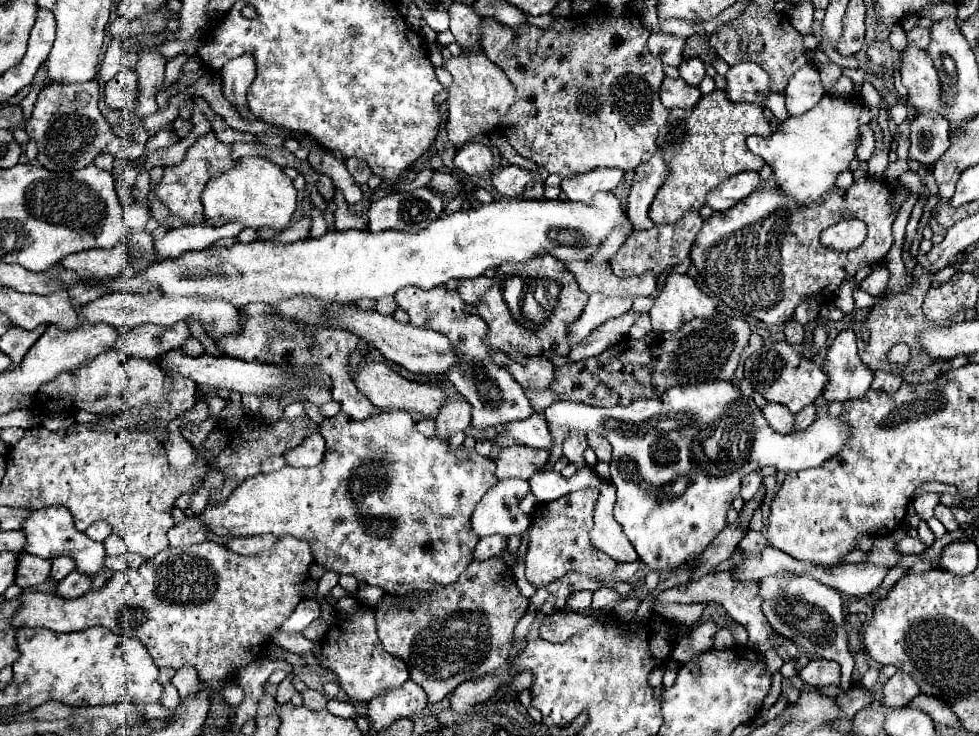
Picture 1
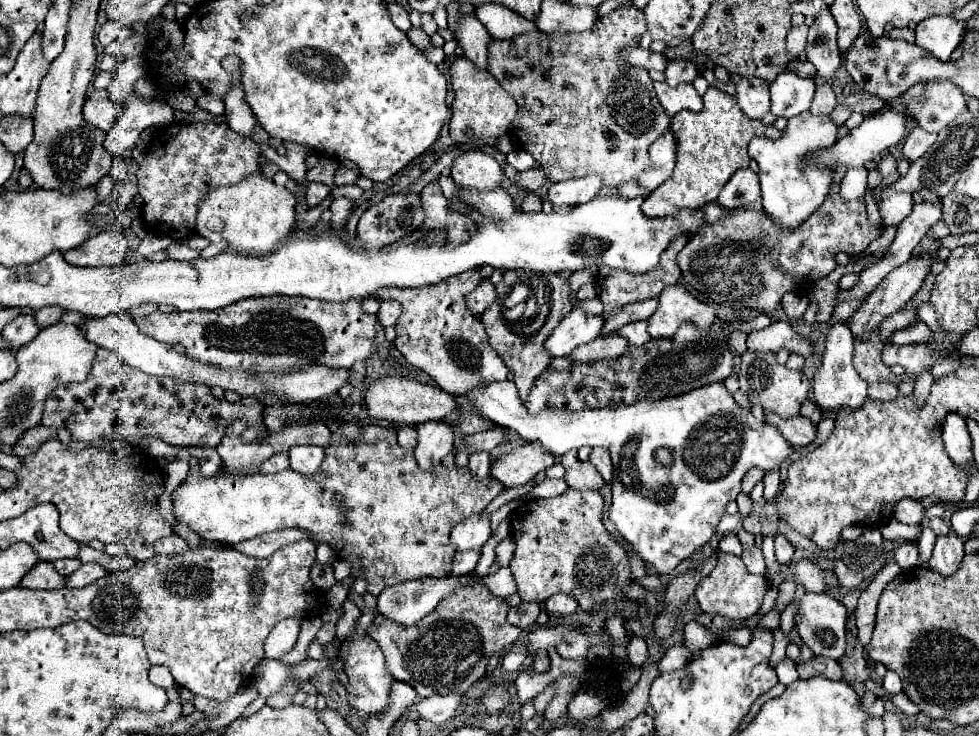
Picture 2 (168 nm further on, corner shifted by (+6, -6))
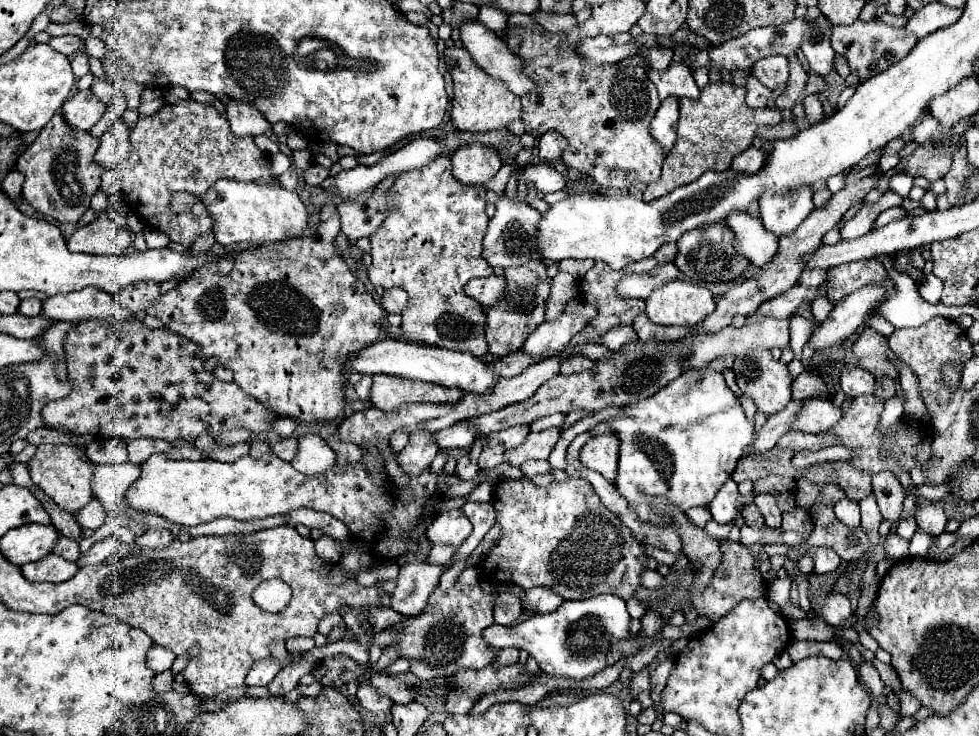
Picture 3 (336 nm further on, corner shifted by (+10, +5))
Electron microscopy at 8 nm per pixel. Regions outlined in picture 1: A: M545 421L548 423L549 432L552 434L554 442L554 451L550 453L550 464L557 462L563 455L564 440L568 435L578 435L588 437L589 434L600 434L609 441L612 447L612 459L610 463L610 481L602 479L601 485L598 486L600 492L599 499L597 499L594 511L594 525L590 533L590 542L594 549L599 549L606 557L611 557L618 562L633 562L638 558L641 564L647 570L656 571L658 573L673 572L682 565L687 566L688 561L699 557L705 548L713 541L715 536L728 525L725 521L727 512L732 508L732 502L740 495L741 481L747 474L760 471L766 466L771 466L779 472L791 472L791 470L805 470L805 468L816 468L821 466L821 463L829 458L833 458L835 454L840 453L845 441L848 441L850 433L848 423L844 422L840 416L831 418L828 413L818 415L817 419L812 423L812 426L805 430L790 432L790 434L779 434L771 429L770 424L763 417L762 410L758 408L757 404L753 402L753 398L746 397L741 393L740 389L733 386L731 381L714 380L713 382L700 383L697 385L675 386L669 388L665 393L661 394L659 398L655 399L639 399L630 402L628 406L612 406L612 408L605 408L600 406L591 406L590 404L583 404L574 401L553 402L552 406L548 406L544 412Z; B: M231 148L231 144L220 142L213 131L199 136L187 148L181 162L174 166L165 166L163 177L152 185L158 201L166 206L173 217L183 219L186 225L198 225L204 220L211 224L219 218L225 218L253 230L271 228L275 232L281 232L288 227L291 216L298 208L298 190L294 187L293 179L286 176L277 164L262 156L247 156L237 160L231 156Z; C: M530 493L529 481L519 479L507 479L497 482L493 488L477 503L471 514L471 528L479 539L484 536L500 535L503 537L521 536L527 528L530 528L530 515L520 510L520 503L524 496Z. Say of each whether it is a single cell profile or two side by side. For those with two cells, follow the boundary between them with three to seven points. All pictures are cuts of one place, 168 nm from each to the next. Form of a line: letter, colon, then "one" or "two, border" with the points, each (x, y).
A: two, border (609, 481), (614, 485), (615, 489), (612, 515), (638, 557)
B: two, border (238, 160), (231, 169), (215, 175), (200, 192), (199, 198), (203, 208), (204, 219)
C: one

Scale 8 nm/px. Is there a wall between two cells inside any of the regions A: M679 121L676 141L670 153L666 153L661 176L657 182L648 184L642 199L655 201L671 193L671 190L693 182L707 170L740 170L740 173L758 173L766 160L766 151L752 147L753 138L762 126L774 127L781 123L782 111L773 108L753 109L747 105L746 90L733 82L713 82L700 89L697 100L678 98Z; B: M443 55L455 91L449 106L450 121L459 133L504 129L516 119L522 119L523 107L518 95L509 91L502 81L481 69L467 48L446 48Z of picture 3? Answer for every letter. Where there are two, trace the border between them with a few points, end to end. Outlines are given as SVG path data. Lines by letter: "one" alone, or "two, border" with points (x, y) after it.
A: two, border (751, 147), (748, 146), (740, 152), (730, 162), (730, 167)
B: one

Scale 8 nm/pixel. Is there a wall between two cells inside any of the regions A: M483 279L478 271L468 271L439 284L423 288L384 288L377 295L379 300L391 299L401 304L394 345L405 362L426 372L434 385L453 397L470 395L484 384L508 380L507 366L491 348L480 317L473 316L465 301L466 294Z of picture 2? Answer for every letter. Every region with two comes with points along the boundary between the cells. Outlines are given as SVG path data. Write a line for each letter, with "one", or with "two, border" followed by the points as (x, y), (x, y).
A: one

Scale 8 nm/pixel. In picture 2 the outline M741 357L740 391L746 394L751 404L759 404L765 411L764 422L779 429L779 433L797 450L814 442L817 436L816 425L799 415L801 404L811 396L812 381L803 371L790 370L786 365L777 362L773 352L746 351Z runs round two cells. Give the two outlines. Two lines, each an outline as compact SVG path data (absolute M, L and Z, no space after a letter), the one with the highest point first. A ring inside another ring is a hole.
M746 351L740 357L739 387L748 396L751 404L759 404L765 412L777 413L781 418L798 416L801 404L811 396L812 391L812 381L803 371L790 370L786 365L779 364L773 352Z
M774 412L764 413L764 422L779 429L779 433L783 435L783 438L794 445L797 450L814 442L817 436L817 426L813 425L810 420L802 418L801 415L781 418Z

